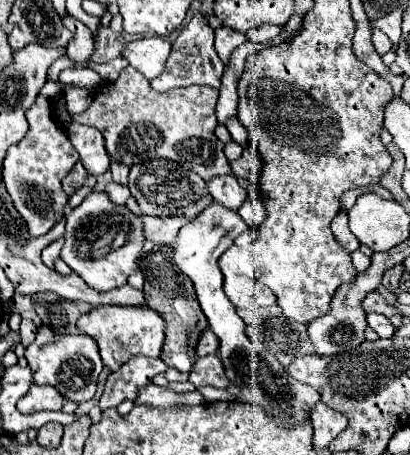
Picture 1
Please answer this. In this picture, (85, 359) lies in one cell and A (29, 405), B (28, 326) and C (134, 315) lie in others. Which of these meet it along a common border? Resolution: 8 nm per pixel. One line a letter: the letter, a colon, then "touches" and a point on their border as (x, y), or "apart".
A: touches (51, 386)
B: touches (34, 338)
C: touches (96, 344)

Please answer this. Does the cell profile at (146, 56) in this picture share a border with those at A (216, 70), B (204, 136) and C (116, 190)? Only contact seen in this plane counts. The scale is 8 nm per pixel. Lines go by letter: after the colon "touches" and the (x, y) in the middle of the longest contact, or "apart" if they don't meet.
A: touches (165, 64)
B: touches (139, 72)
C: apart

